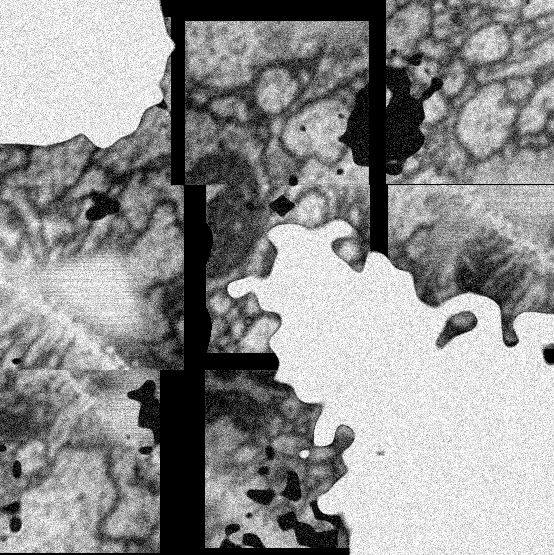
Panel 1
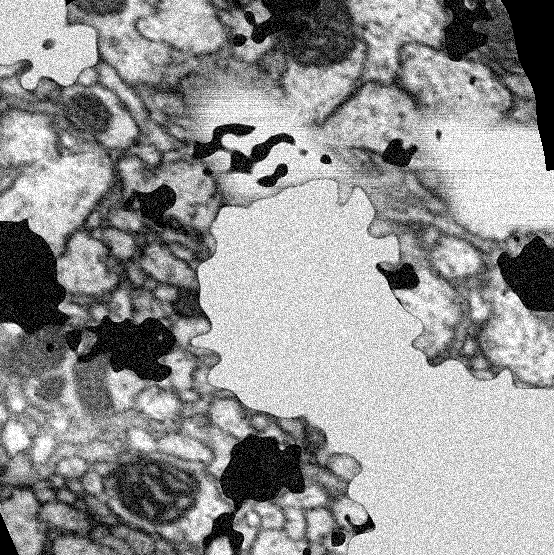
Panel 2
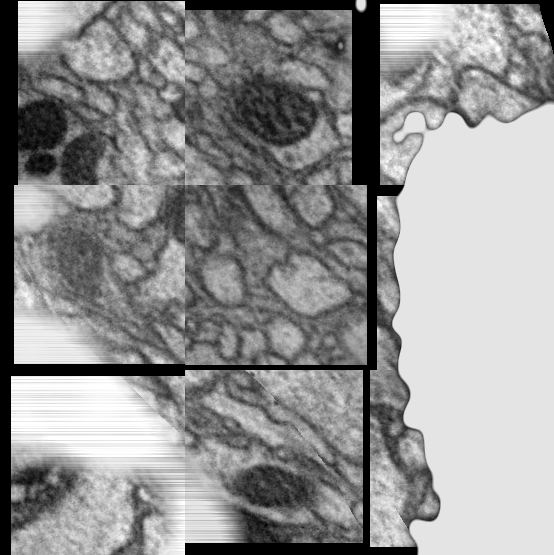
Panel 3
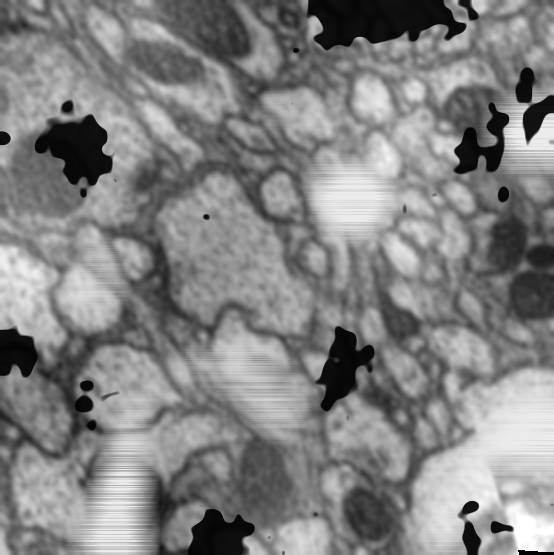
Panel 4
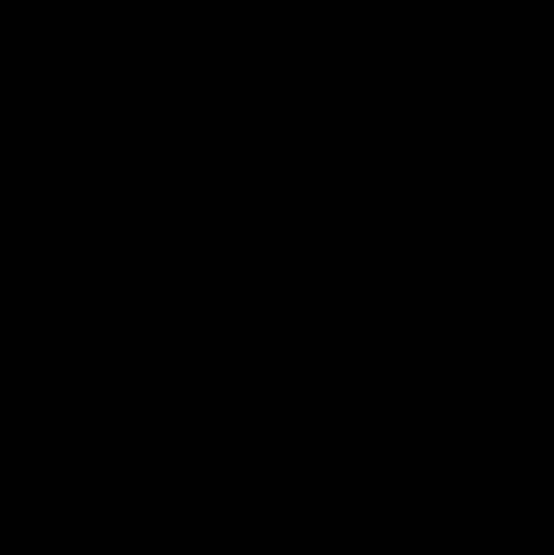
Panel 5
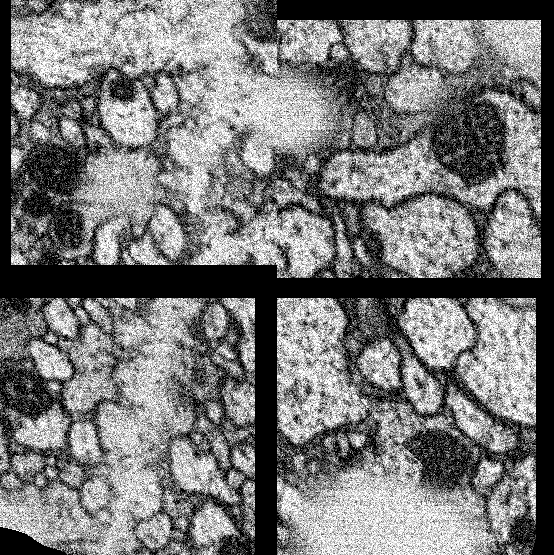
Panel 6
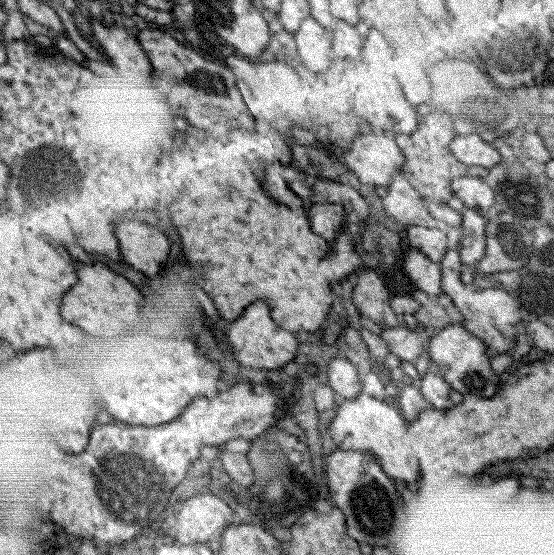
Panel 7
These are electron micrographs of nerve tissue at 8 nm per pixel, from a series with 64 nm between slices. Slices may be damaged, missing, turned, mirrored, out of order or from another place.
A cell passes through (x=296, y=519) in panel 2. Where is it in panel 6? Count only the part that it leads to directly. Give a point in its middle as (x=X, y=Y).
(x=93, y=493)

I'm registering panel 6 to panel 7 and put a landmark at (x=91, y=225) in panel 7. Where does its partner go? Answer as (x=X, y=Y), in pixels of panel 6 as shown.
(x=425, y=398)

